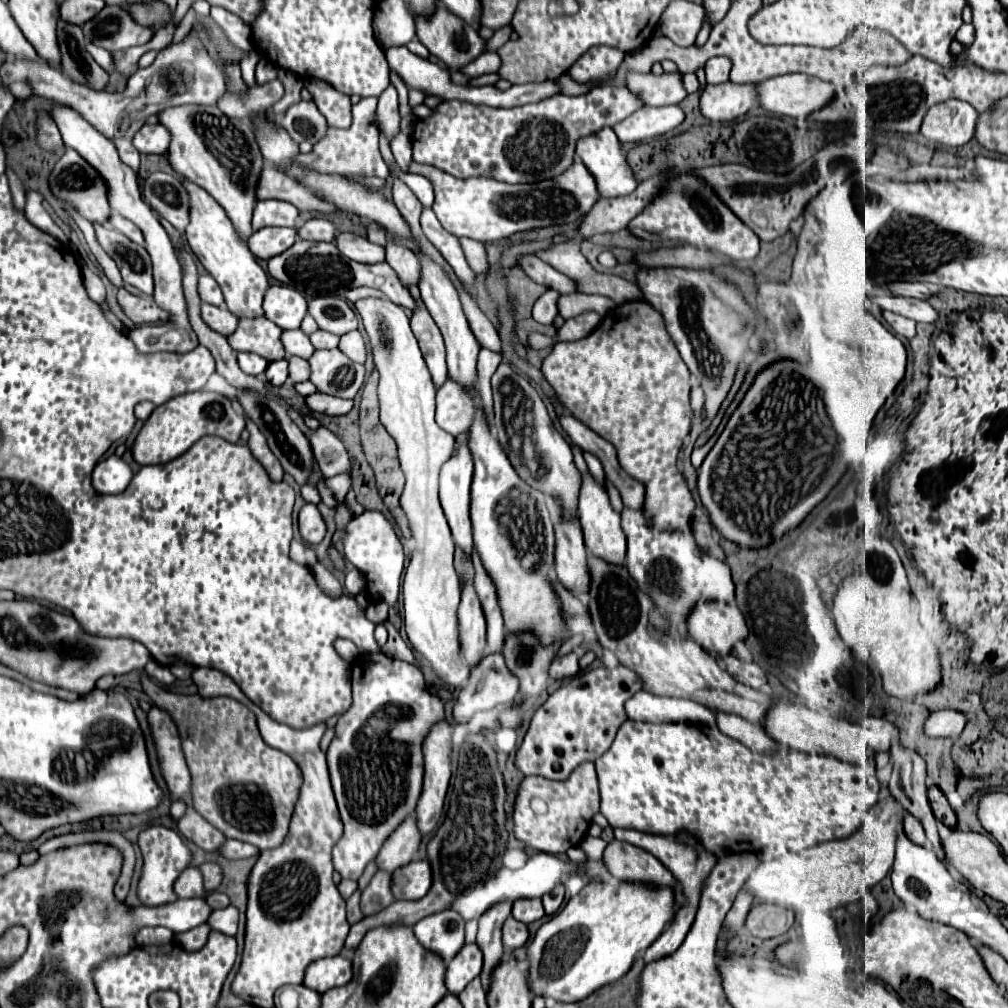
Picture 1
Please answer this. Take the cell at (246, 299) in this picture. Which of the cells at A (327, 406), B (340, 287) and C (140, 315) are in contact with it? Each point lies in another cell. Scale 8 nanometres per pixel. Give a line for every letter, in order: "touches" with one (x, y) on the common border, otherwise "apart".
A: apart
B: touches (266, 271)
C: apart

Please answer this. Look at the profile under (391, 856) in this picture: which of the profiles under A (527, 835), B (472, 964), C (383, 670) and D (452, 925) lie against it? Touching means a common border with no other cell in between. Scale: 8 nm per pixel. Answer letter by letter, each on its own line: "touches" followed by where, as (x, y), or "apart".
A: apart
B: apart
C: touches (391, 834)
D: apart

